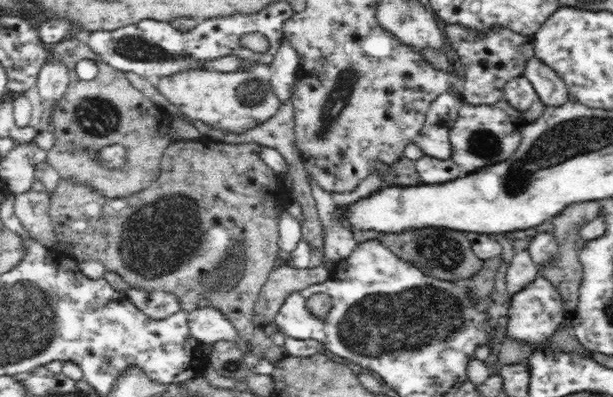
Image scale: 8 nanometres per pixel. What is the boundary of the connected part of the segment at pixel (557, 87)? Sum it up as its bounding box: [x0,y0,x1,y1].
[523,56,572,107]

